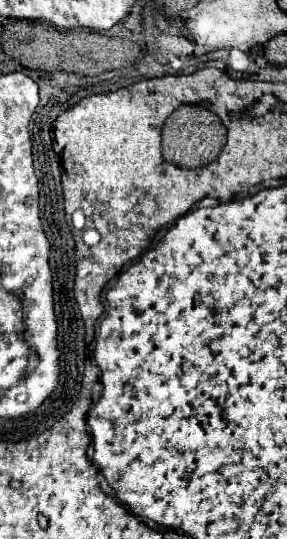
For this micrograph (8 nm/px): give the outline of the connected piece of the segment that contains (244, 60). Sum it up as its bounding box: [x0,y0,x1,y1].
[226,48,252,72]

